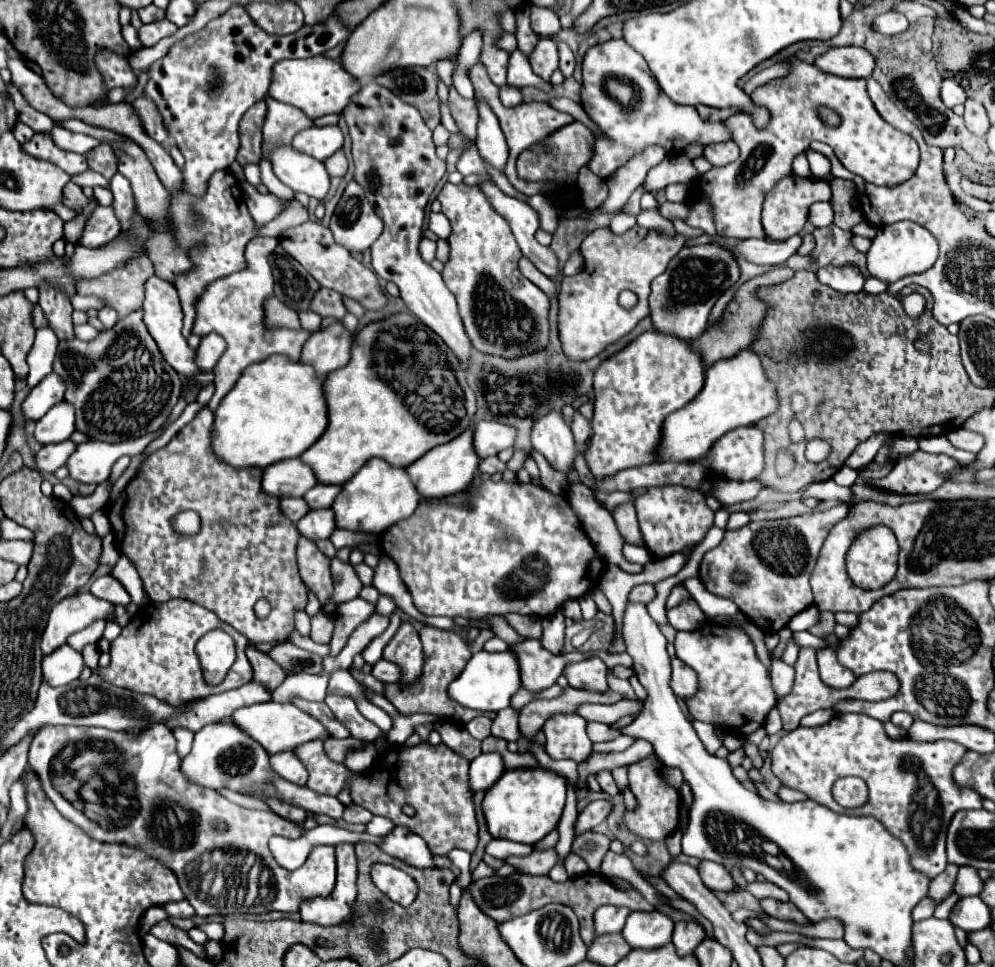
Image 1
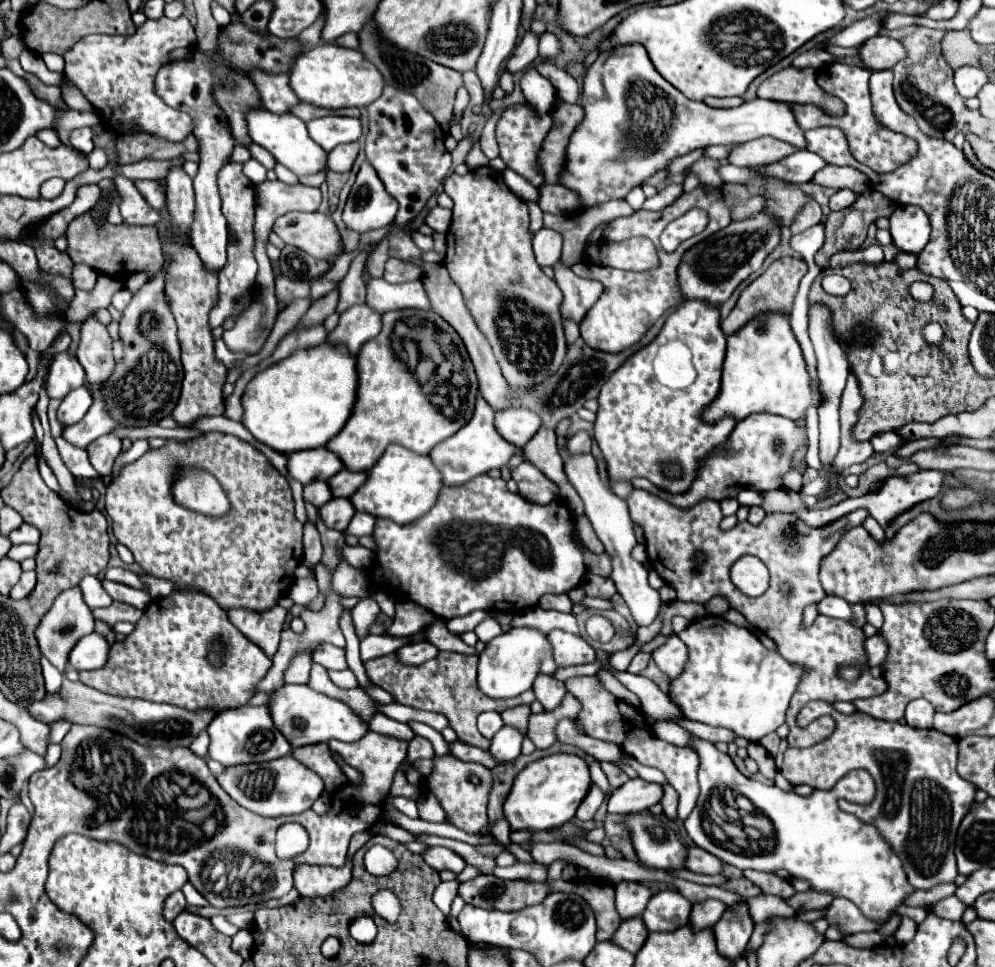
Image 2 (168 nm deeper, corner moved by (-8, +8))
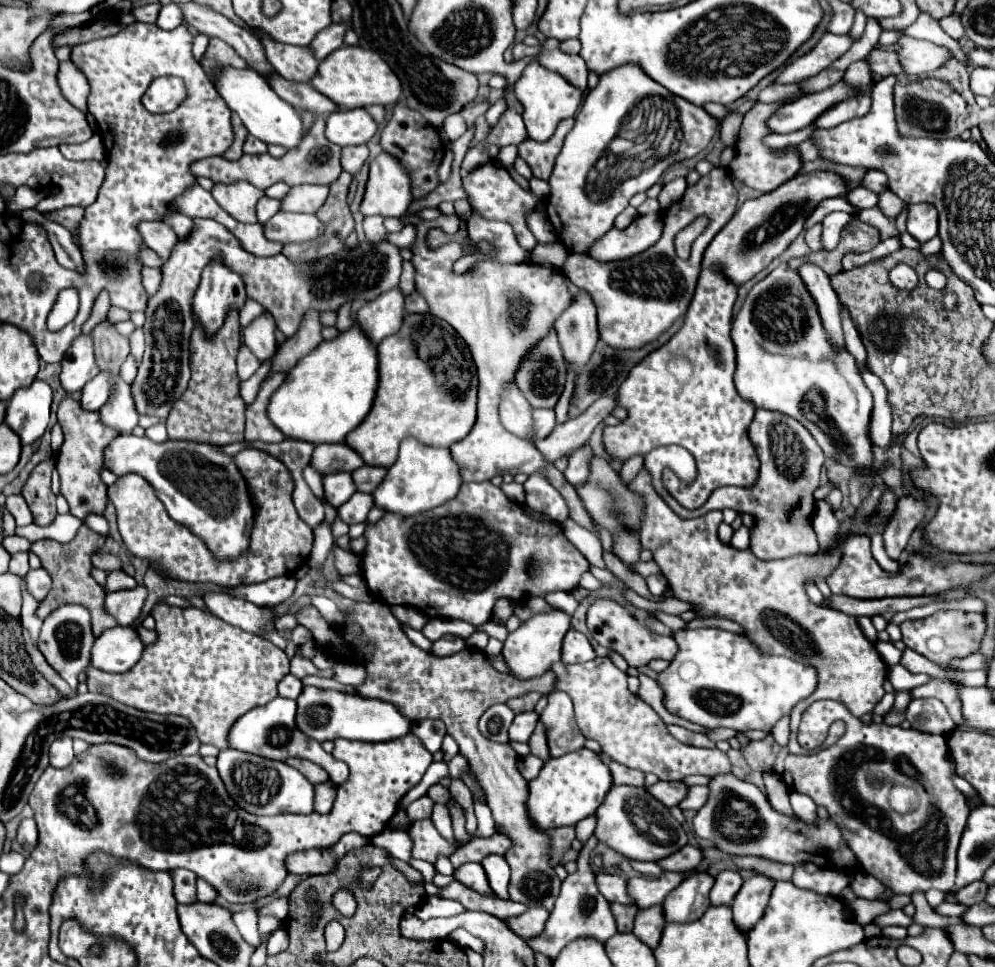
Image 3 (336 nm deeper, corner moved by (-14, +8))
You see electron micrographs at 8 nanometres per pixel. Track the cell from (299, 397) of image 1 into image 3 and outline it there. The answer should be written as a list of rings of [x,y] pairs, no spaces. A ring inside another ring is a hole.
[[[353,325],[331,341],[323,341],[311,355],[303,357],[285,377],[279,391],[269,401],[269,419],[285,437],[309,443],[335,443],[367,417],[379,385],[377,347],[367,333]]]

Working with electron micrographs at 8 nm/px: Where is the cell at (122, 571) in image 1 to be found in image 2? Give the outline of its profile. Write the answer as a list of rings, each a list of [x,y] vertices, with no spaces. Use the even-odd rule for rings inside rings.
[[[123,567],[107,569],[105,577],[107,577],[107,579],[113,579],[113,581],[117,581],[117,583],[125,583],[125,585],[135,587],[135,589],[143,589],[143,587],[145,587],[143,581],[141,581],[141,577],[139,577],[135,571],[131,571],[131,569],[123,569]]]

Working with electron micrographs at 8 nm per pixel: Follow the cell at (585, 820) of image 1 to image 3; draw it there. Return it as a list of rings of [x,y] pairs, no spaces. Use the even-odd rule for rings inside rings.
[[[659,781],[659,783],[655,783],[653,787],[647,787],[647,789],[651,789],[651,795],[659,797],[659,801],[663,805],[675,807],[687,797],[689,787],[685,783],[679,783],[679,781]]]

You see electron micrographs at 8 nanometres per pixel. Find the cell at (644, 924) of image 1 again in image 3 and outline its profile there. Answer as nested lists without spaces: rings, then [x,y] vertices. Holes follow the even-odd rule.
[[[695,871],[691,877],[687,877],[663,901],[667,921],[687,923],[687,921],[699,919],[711,905],[709,891],[711,891],[713,883],[715,883],[715,879],[707,871]]]

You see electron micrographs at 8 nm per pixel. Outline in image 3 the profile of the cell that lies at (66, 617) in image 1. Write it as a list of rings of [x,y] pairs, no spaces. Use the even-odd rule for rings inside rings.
[[[63,605],[55,609],[41,627],[39,633],[39,647],[47,659],[47,663],[71,685],[71,689],[77,689],[77,677],[81,671],[85,671],[91,663],[91,647],[95,643],[95,637],[91,633],[91,617],[85,607],[79,605]]]

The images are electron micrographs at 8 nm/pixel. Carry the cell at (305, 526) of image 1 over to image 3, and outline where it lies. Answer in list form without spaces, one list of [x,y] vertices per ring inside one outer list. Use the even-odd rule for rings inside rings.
[[[355,493],[347,503],[343,503],[337,513],[339,517],[345,521],[345,523],[365,523],[367,521],[367,515],[371,511],[371,507],[375,505],[373,497],[367,495],[367,493]]]

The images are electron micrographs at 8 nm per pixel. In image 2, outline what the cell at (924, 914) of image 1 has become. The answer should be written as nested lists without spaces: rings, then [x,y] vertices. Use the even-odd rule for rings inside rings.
[[[906,916],[902,917],[901,924],[894,933],[894,937],[897,940],[897,943],[904,945],[912,941],[916,934],[916,929],[917,926],[913,919]]]

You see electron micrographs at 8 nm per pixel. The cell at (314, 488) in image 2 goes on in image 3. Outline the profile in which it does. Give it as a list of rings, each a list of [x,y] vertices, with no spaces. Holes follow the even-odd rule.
[[[347,471],[325,475],[323,477],[323,489],[325,489],[327,503],[333,505],[335,509],[341,507],[357,491],[355,483],[353,483],[353,477]]]

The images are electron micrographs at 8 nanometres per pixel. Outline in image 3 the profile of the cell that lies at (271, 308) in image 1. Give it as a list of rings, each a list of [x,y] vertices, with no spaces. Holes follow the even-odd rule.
[[[263,197],[263,199],[257,203],[257,219],[259,219],[259,223],[263,225],[265,221],[269,221],[269,219],[279,211],[279,207],[281,207],[279,199]]]

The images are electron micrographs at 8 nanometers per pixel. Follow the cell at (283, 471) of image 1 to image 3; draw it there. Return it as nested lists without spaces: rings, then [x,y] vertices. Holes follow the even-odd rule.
[[[323,443],[317,445],[311,457],[311,467],[323,475],[339,471],[355,471],[363,467],[361,455],[353,451],[347,443]]]

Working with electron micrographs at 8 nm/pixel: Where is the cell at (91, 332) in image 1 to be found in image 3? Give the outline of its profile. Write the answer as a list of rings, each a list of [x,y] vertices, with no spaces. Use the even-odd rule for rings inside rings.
[[[129,355],[129,357],[127,357],[127,361],[121,365],[121,379],[123,379],[127,385],[131,385],[131,383],[133,383],[133,379],[135,379],[135,375],[137,375],[135,359]]]

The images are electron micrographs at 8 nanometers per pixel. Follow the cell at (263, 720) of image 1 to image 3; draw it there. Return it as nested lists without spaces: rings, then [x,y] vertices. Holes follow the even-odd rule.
[[[305,687],[297,699],[297,723],[305,735],[323,743],[333,739],[351,741],[391,741],[411,731],[413,721],[405,717],[393,703],[383,699],[365,699],[357,693],[343,693],[337,689]]]

